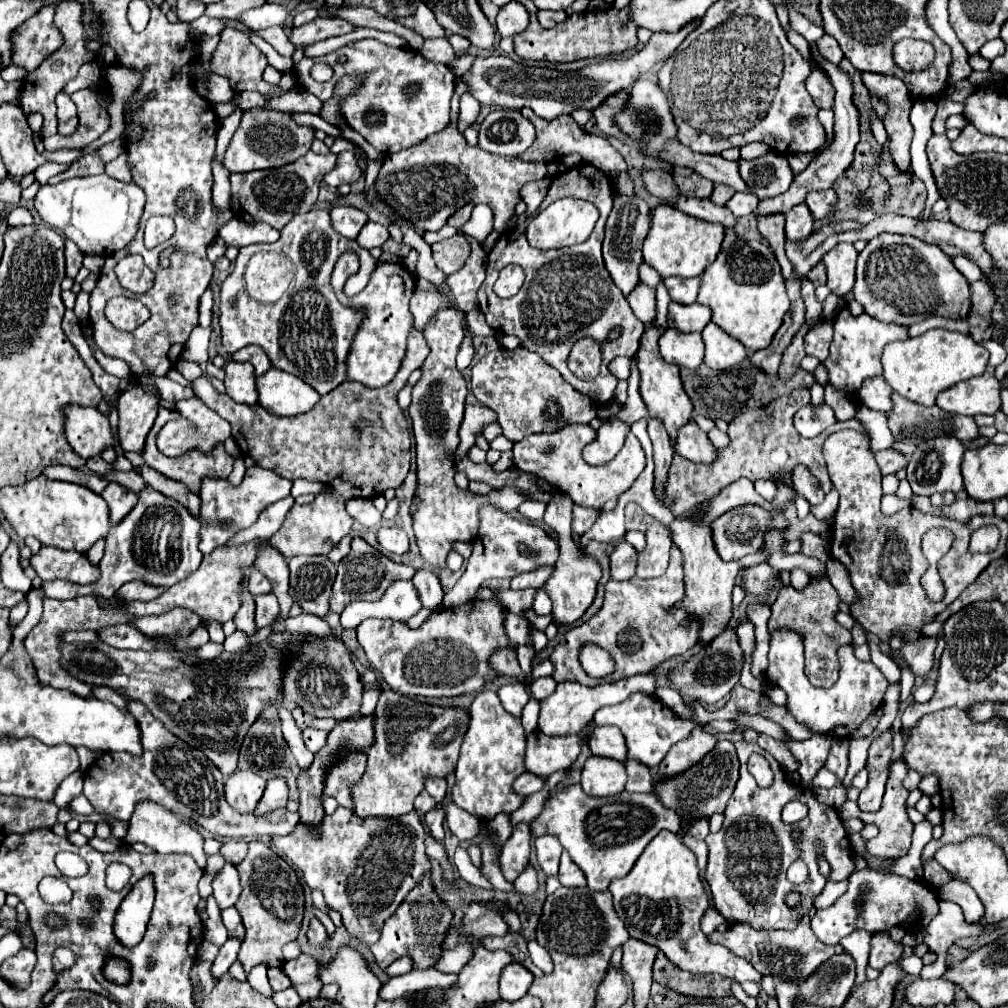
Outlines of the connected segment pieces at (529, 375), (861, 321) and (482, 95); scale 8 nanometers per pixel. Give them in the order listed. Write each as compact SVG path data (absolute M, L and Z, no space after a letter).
M522 347L514 351L496 349L486 353L472 367L470 387L476 399L496 413L502 435L512 443L534 433L560 431L568 423L590 423L596 417L596 405L588 397L576 393L554 367Z
M844 307L836 317L834 317L834 339L830 345L830 357L824 359L824 367L828 371L828 381L832 387L846 391L848 395L856 395L860 389L860 383L868 377L882 375L882 363L880 355L884 345L892 341L902 341L908 339L908 329L896 323L882 323L878 319L872 319L870 315L862 313L854 317L848 307Z
M702 19L690 21L686 27L678 29L676 33L670 31L656 31L652 33L650 41L636 51L632 57L622 59L604 59L598 63L590 63L580 71L574 73L560 73L544 67L528 67L524 63L516 63L510 57L502 55L490 55L490 57L476 57L470 71L462 75L462 81L470 87L470 93L482 103L482 105L500 105L506 109L522 109L530 107L536 115L544 119L556 119L556 115L572 113L578 107L594 109L598 107L604 97L624 89L632 87L638 75L650 71L656 63L662 63L672 57L672 53L678 49L678 45L694 31L698 29Z

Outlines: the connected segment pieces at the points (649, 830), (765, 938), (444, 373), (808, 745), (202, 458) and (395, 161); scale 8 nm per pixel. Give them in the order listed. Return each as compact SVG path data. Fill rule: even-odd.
M574 783L546 797L542 813L530 823L530 831L532 837L554 835L562 843L562 847L570 853L572 861L582 867L590 891L606 891L614 877L628 875L628 871L634 867L644 847L662 829L676 833L680 841L696 853L698 869L700 873L704 873L708 865L708 847L704 841L698 841L692 835L688 835L680 823L682 817L676 811L664 807L656 793L648 793L648 795L620 793L608 799L596 799L584 795L582 787Z
M804 915L798 923L796 929L792 931L756 931L748 927L746 923L738 923L728 927L724 933L714 931L708 935L712 943L720 943L722 947L730 949L734 955L746 959L748 963L754 965L754 969L762 975L770 975L776 979L790 979L790 981L802 981L806 979L822 961L832 957L834 953L842 953L840 945L826 945L820 939L816 939L812 927L810 927L810 917Z
M440 311L432 323L424 329L424 337L430 347L430 355L422 363L422 377L412 389L412 405L410 419L416 437L416 455L418 455L418 489L420 497L418 511L414 513L414 533L416 545L420 549L422 559L434 567L444 569L446 557L450 553L450 545L454 539L474 541L478 525L480 525L480 507L484 503L496 505L504 513L516 511L516 507L524 501L524 495L518 489L506 487L498 491L490 491L486 497L474 497L470 491L460 491L454 485L454 451L460 443L458 427L464 415L464 401L468 395L466 381L462 373L456 369L456 355L460 351L464 339L464 311Z
M786 737L784 743L790 747L790 751L794 753L794 757L800 759L798 773L802 777L802 783L810 787L812 777L826 763L826 757L830 753L832 741L828 737L810 737L806 741L794 741L794 739L788 739Z
M158 413L156 423L154 423L154 427L152 427L150 433L148 433L146 447L144 447L144 453L142 453L144 461L146 461L152 469L156 469L158 473L162 473L162 475L166 475L168 479L174 479L174 481L178 481L178 483L184 483L184 485L188 487L188 491L194 491L196 495L198 495L200 489L202 489L202 479L204 479L204 477L210 477L210 479L224 479L224 477L230 475L234 459L232 459L230 455L226 455L226 451L224 451L222 445L216 447L216 451L210 451L208 455L206 455L206 453L200 453L200 451L190 451L190 453L186 453L186 455L182 455L182 457L174 457L174 459L172 459L172 457L162 455L162 453L158 451L158 447L156 447L156 435L158 435L160 429L162 429L162 415Z
M458 81L452 97L452 119L444 131L438 131L404 151L386 155L378 179L374 181L374 189L380 201L386 203L400 221L406 221L416 229L438 231L466 203L486 203L496 213L496 231L504 233L508 219L514 215L514 205L520 201L520 187L528 181L548 177L548 171L544 163L498 157L480 147L470 147L458 131L458 97L464 91L464 83Z

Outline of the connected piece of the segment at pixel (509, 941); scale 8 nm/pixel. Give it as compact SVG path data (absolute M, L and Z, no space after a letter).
M508 933L508 935L504 935L504 937L482 937L482 939L480 939L480 945L482 945L484 949L504 949L504 951L512 953L514 961L520 963L520 965L524 965L534 977L542 977L542 975L544 975L544 973L532 963L532 959L530 959L530 955L528 955L528 949L526 949L526 941L524 941L524 937L518 935L518 933Z

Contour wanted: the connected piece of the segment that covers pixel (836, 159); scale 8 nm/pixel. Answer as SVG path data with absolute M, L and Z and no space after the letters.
M812 45L812 53L814 53L814 59L820 63L820 67L828 73L828 77L830 77L830 81L832 81L832 85L834 85L834 89L836 89L836 103L834 103L834 115L836 115L836 123L834 123L834 143L832 143L832 147L828 147L830 151L824 151L824 155L820 155L820 159L816 159L816 163L810 163L810 167L808 167L806 171L802 171L802 173L796 175L792 187L790 187L786 193L776 195L776 197L772 197L772 199L760 201L760 205L758 205L758 209L756 209L756 215L786 213L786 211L790 211L794 205L804 203L808 193L830 189L832 183L846 171L846 167L850 167L852 155L854 155L854 147L856 147L856 143L860 141L860 137L858 137L858 109L856 109L854 103L852 103L852 83L850 83L850 79L840 71L838 65L832 65L832 63L828 63L826 59L822 59L814 45Z

